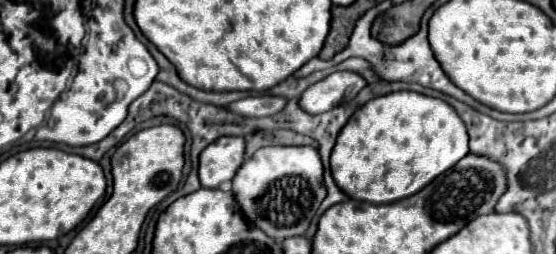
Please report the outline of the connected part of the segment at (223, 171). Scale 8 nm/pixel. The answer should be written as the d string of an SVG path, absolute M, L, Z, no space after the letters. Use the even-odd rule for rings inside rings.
M222 136L222 138L218 138L214 144L210 144L200 154L200 168L198 168L200 184L204 188L218 188L222 182L232 180L234 174L236 174L236 170L244 162L244 152L246 152L246 142L244 142L242 136Z

